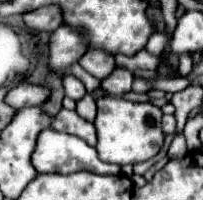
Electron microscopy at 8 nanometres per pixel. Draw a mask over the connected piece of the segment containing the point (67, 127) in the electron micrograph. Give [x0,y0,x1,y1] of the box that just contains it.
[51,108,97,146]

